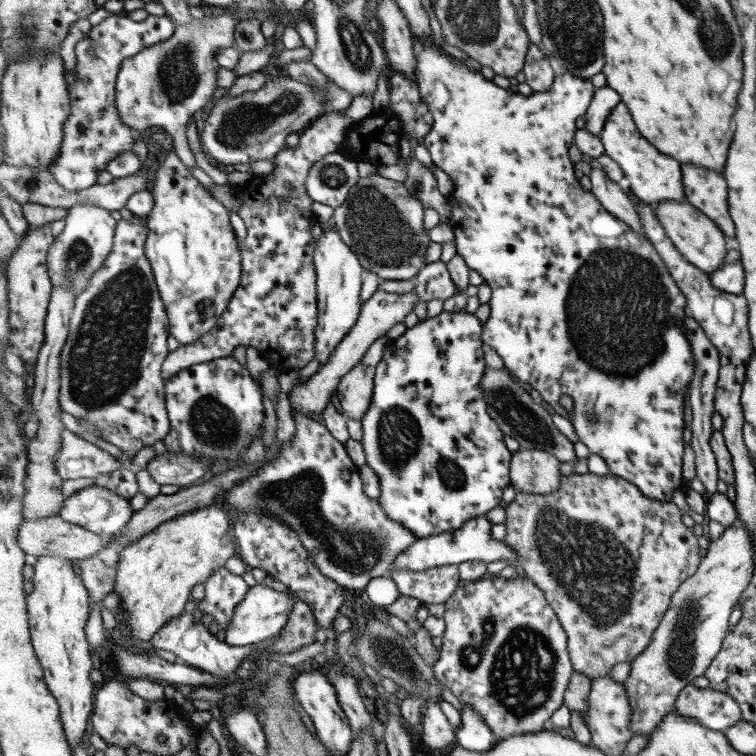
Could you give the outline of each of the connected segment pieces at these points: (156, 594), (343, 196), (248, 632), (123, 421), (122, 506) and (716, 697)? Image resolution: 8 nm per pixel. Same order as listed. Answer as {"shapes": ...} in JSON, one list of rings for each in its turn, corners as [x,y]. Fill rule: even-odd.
{"shapes":[[[[221,500],[164,522],[137,542],[122,550],[114,592],[122,598],[132,636],[145,645],[168,622],[190,609],[191,590],[223,568],[229,558],[239,555],[233,529],[229,526],[227,504]]],[[[337,151],[315,162],[309,178],[307,191],[316,202],[340,208],[345,204],[353,186],[361,180],[357,161]]],[[[254,585],[247,593],[245,600],[239,604],[234,612],[233,620],[226,629],[224,641],[231,646],[257,644],[271,637],[277,637],[287,626],[296,600],[299,596],[291,590],[285,592],[269,588],[267,585]]],[[[134,216],[134,220],[120,220],[115,234],[113,251],[105,264],[91,277],[90,286],[76,298],[70,333],[62,350],[61,373],[62,409],[69,414],[94,422],[103,440],[124,451],[125,464],[145,446],[153,446],[170,433],[170,414],[166,405],[166,382],[162,366],[169,356],[167,338],[170,334],[170,316],[158,287],[154,270],[146,256],[149,220]]],[[[89,485],[70,496],[60,512],[67,522],[112,536],[121,532],[135,513],[127,497],[99,485]]],[[[694,684],[679,694],[675,712],[711,730],[723,732],[742,721],[738,703],[729,695],[711,688],[699,689]]]]}

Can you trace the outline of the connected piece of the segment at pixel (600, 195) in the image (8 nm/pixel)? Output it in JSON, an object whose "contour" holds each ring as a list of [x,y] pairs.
{"contour":[[[593,158],[591,162],[592,172],[590,182],[592,192],[597,196],[597,199],[607,208],[607,211],[613,215],[619,216],[627,225],[633,227],[641,235],[645,235],[644,225],[639,220],[639,214],[633,206],[633,202],[626,192],[619,188],[619,184],[611,181],[605,170],[602,168],[597,158]]]}

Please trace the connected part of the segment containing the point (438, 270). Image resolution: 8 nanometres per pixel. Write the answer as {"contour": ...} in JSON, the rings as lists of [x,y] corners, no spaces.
{"contour":[[[441,259],[425,264],[414,281],[416,285],[414,292],[425,302],[431,302],[436,298],[449,300],[460,292],[453,282],[447,263]]]}

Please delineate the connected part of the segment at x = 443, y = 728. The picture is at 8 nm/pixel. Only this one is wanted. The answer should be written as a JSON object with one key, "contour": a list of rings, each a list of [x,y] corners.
{"contour":[[[428,703],[427,710],[422,716],[423,731],[421,736],[422,742],[430,750],[441,750],[451,744],[458,743],[457,734],[453,724],[447,720],[443,714],[441,706],[435,703]]]}

